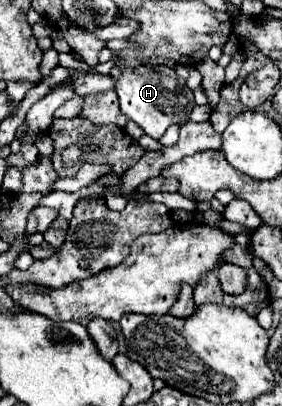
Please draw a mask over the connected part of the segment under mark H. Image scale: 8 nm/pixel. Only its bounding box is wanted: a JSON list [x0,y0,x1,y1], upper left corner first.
[109,66,195,140]

